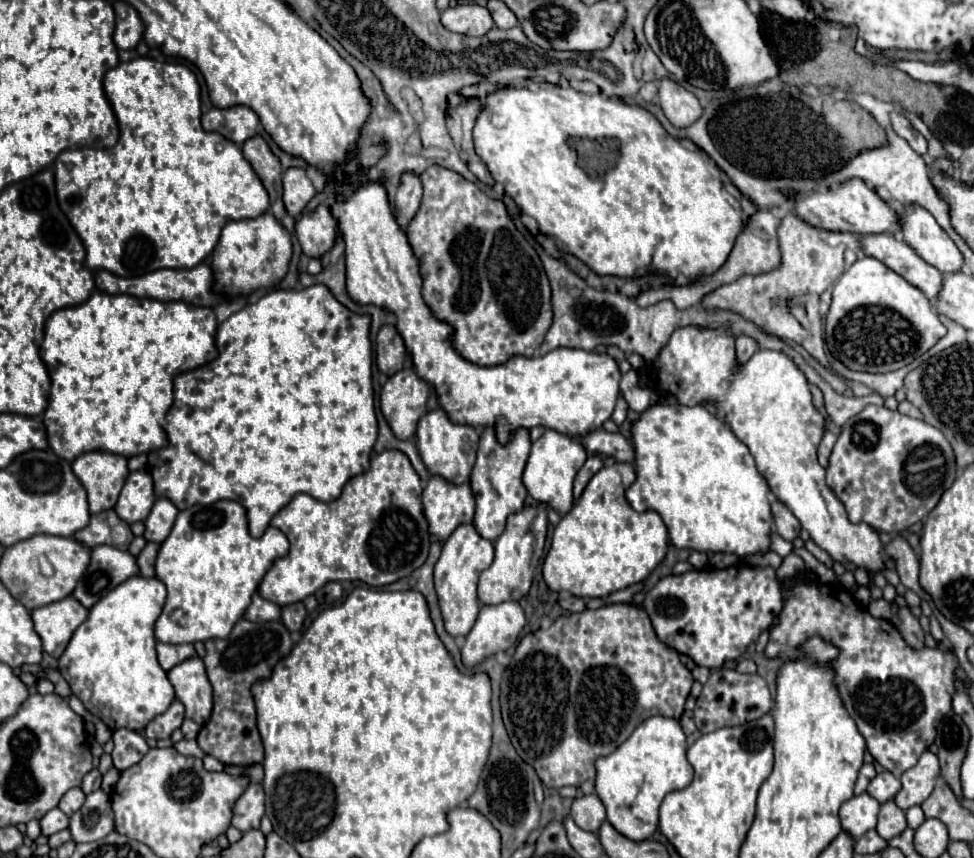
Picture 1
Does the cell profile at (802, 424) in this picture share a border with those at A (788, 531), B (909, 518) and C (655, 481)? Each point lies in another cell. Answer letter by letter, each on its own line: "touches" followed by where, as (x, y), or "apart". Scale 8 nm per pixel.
A: touches (789, 509)
B: touches (843, 505)
C: touches (749, 451)

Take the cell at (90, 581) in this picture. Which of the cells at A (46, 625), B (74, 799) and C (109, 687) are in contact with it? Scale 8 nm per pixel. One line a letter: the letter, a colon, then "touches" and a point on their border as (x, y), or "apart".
A: touches (79, 602)
B: apart
C: touches (113, 588)

